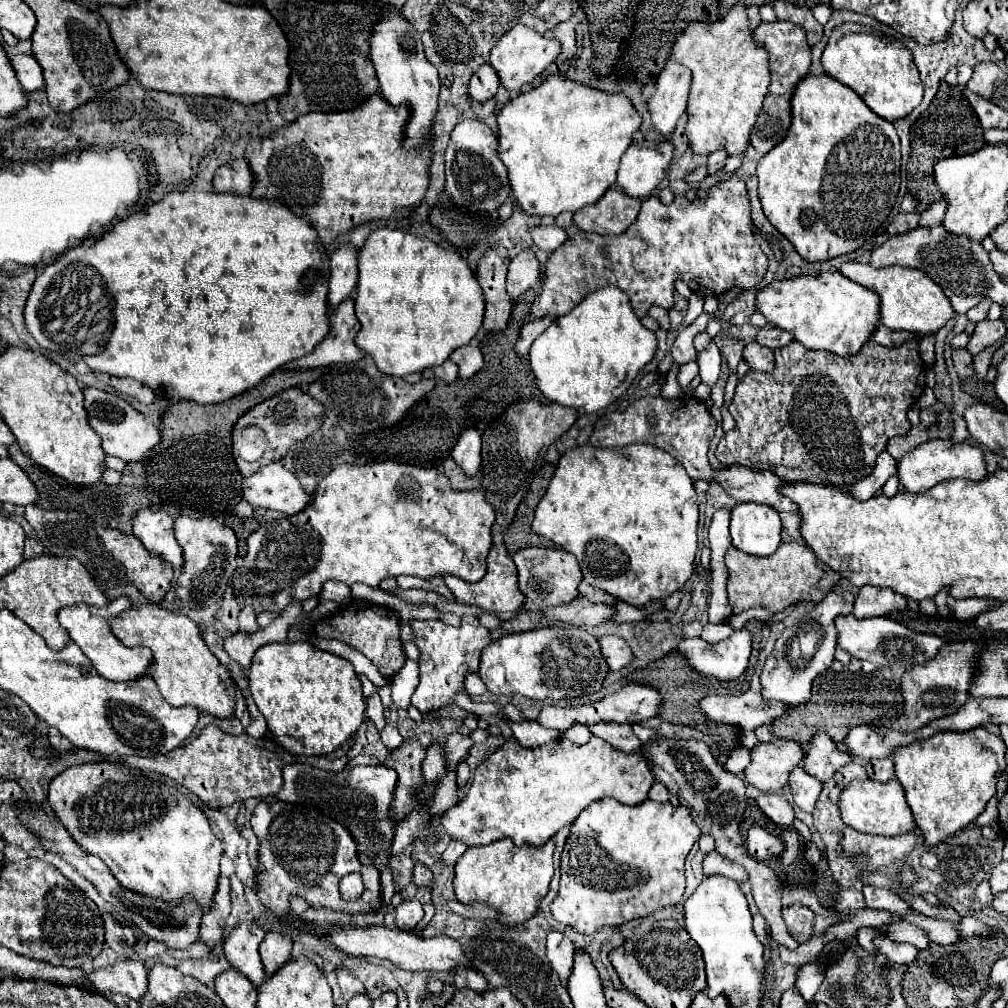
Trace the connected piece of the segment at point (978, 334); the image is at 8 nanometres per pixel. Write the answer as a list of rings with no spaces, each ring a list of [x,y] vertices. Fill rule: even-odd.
[[[983,320],[975,325],[975,331],[970,336],[967,351],[971,355],[977,355],[977,353],[983,351],[993,343],[993,341],[999,341],[1001,337],[1006,335],[1006,327],[1003,320],[996,321]]]

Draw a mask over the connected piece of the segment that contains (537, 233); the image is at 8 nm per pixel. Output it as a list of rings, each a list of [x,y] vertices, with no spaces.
[[[537,225],[537,227],[529,227],[529,235],[533,239],[533,243],[539,247],[539,249],[545,249],[545,251],[555,251],[565,239],[565,231],[557,225],[551,225],[551,227],[545,227],[545,225]]]

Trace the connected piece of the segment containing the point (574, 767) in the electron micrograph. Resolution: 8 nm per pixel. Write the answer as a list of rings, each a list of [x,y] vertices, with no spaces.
[[[593,737],[587,745],[575,745],[567,739],[555,739],[553,743],[541,745],[537,749],[525,749],[517,743],[517,739],[509,739],[493,749],[489,757],[475,769],[467,797],[443,813],[441,825],[453,841],[461,841],[467,847],[487,847],[493,841],[511,839],[513,843],[517,843],[517,847],[527,845],[537,849],[543,847],[551,837],[555,837],[561,827],[573,825],[577,815],[595,801],[611,797],[625,805],[643,803],[647,799],[651,783],[651,769],[639,755],[621,753],[597,737]]]

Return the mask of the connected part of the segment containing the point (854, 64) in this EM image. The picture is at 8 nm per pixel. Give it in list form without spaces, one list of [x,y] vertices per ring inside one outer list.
[[[841,23],[833,29],[821,63],[827,75],[851,87],[871,111],[887,121],[909,115],[923,99],[923,85],[909,49],[893,37],[867,33],[867,27],[859,23]]]

